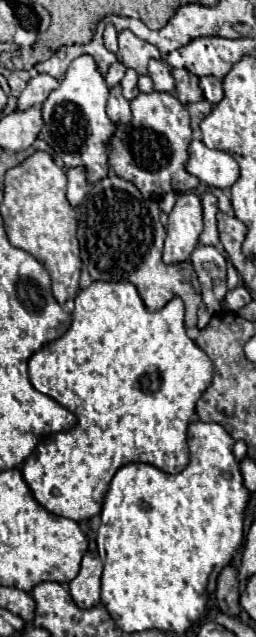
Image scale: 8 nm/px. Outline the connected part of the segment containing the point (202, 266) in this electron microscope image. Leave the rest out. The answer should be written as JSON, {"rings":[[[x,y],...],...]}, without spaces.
{"rings":[[[200,244],[192,252],[192,264],[202,288],[202,304],[198,308],[198,328],[204,328],[214,314],[220,312],[220,304],[228,292],[226,286],[226,258],[214,248]]]}

